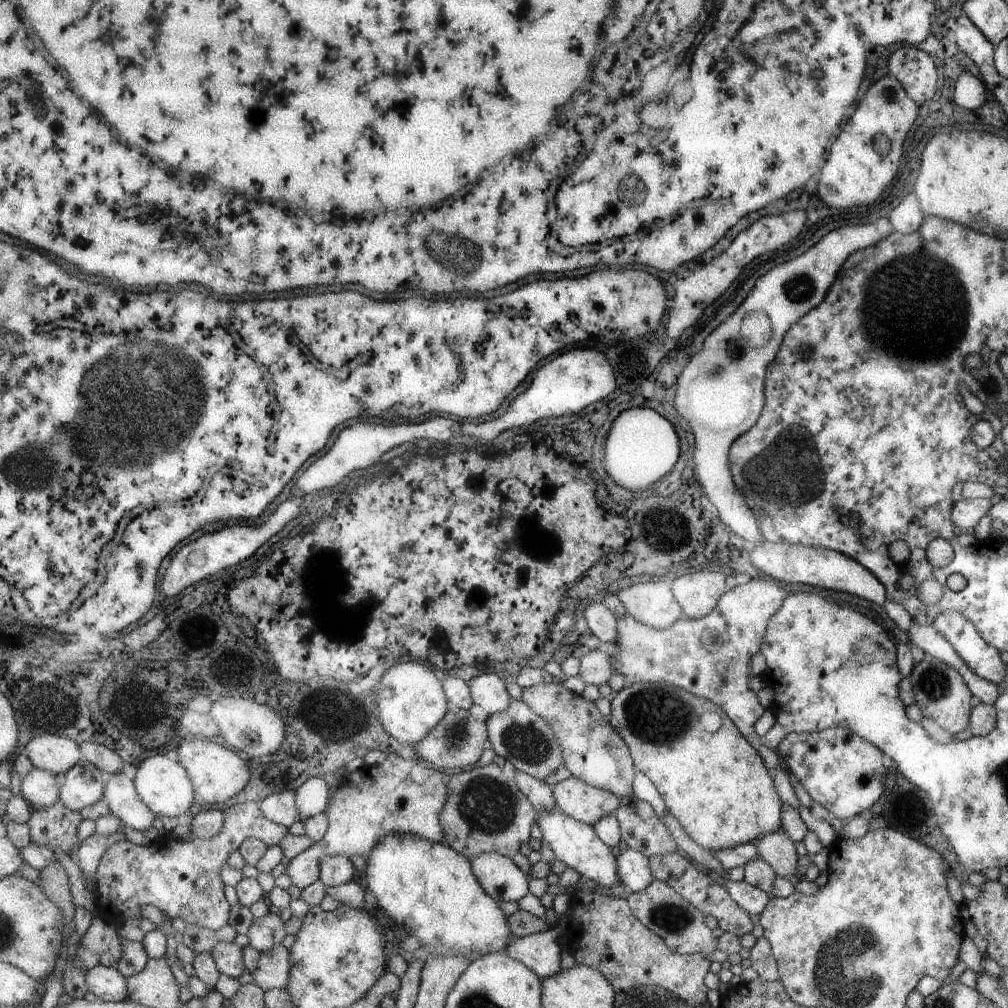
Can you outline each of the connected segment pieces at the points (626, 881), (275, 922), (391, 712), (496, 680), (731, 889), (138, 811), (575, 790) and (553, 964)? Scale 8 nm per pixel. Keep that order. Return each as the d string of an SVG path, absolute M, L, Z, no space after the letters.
M621 850L619 855L615 856L615 864L617 864L615 872L619 876L620 884L631 892L647 888L654 879L649 870L648 858L634 850Z
M271 910L266 916L252 921L245 934L248 944L259 953L279 945L285 935L284 922L278 912Z
M419 662L395 664L395 668L389 668L381 676L379 688L375 690L379 722L383 724L384 732L403 745L410 746L427 736L427 732L447 712L449 702L443 694L441 682L442 680L437 680L437 676L427 666Z
M477 674L466 680L467 688L473 704L481 707L487 714L503 712L507 708L511 699L504 679L495 676L495 674Z
M723 877L723 882L719 880L717 884L725 887L725 890L729 892L729 896L731 896L733 902L736 902L739 908L743 908L749 916L761 914L767 901L770 899L770 895L765 894L763 890L756 886L747 884L744 879L731 882Z
M121 773L107 776L103 798L109 811L126 827L143 831L152 826L154 818L149 808L139 799L133 782Z
M569 777L550 786L555 805L563 814L592 826L601 816L614 814L619 799L607 792Z
M550 927L547 932L516 937L505 946L504 953L524 964L540 979L547 978L562 970L559 962L562 949L558 937L559 932L555 927Z

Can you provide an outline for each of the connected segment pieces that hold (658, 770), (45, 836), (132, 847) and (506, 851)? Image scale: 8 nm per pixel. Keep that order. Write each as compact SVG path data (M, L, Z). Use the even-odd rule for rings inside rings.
M636 682L629 686L624 686L610 697L610 713L607 716L609 726L615 730L615 734L623 740L623 742L629 748L631 760L633 761L636 770L641 771L649 780L653 783L653 786L657 789L665 808L671 813L677 822L681 825L681 828L689 835L691 840L694 840L699 846L709 850L723 850L723 848L733 848L738 844L745 842L753 843L755 838L763 836L763 834L769 834L769 832L775 832L781 827L781 799L773 787L773 778L768 773L763 760L759 756L759 753L739 734L739 730L735 728L735 725L728 719L728 716L720 710L716 704L713 704L710 700L699 698L694 694L689 694L681 688L675 688L675 686L669 686L669 684L663 684L663 682ZM705 712L715 712L721 720L719 728L715 732L709 732L703 728L703 722L701 722L701 714Z
M61 802L46 808L33 808L26 823L30 831L30 843L61 850L71 856L81 821L79 812L72 812Z
M245 802L231 806L224 814L224 824L219 833L209 839L197 839L189 841L174 839L172 836L161 836L148 846L131 844L127 839L111 844L100 856L96 867L96 904L101 909L109 910L123 918L140 918L140 909L145 906L153 906L164 913L169 920L180 919L186 925L196 925L211 931L218 930L228 925L230 906L223 895L223 887L219 874L221 867L228 856L247 839L253 838L265 842L267 847L277 845L283 836L288 834L288 828L270 822L259 811L256 802Z
M495 763L475 766L469 771L452 772L445 779L447 800L437 816L444 842L465 858L475 858L481 852L496 852L509 857L529 840L529 826L535 822L533 806L515 782L503 775Z

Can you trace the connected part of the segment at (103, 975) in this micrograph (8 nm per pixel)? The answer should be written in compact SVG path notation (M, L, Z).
M96 965L86 970L86 988L102 1002L117 1003L128 996L126 978L113 968Z

